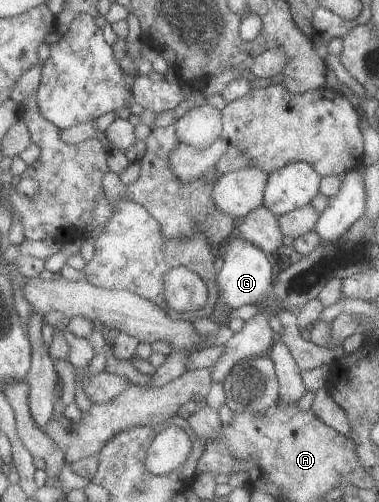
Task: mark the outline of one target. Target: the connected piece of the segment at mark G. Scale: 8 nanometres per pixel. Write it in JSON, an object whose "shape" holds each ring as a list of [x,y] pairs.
{"shape":[[[230,236],[217,250],[217,254],[224,260],[217,277],[219,300],[227,307],[236,310],[236,308],[242,308],[248,304],[256,305],[269,297],[275,298],[273,295],[274,270],[268,260],[268,254],[260,247],[250,244],[241,236],[234,239]]]}

